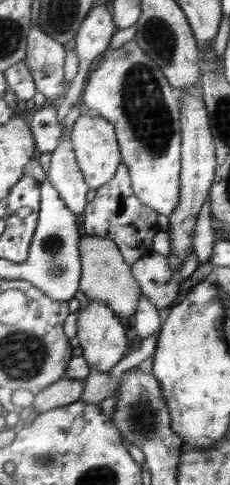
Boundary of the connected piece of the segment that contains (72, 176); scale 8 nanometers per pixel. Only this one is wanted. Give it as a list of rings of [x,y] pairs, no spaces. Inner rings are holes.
[[[78,102],[71,106],[70,112],[67,114],[65,119],[62,122],[62,125],[65,126],[65,133],[61,137],[61,143],[59,146],[51,152],[50,155],[50,168],[48,169],[47,180],[51,182],[51,185],[58,191],[60,198],[64,201],[67,209],[73,213],[76,219],[76,223],[83,223],[79,221],[80,216],[83,216],[85,213],[85,207],[87,206],[87,191],[90,190],[90,187],[85,183],[83,174],[79,169],[75,153],[73,151],[73,143],[71,143],[71,129],[76,124],[77,119],[80,115],[80,108]]]

